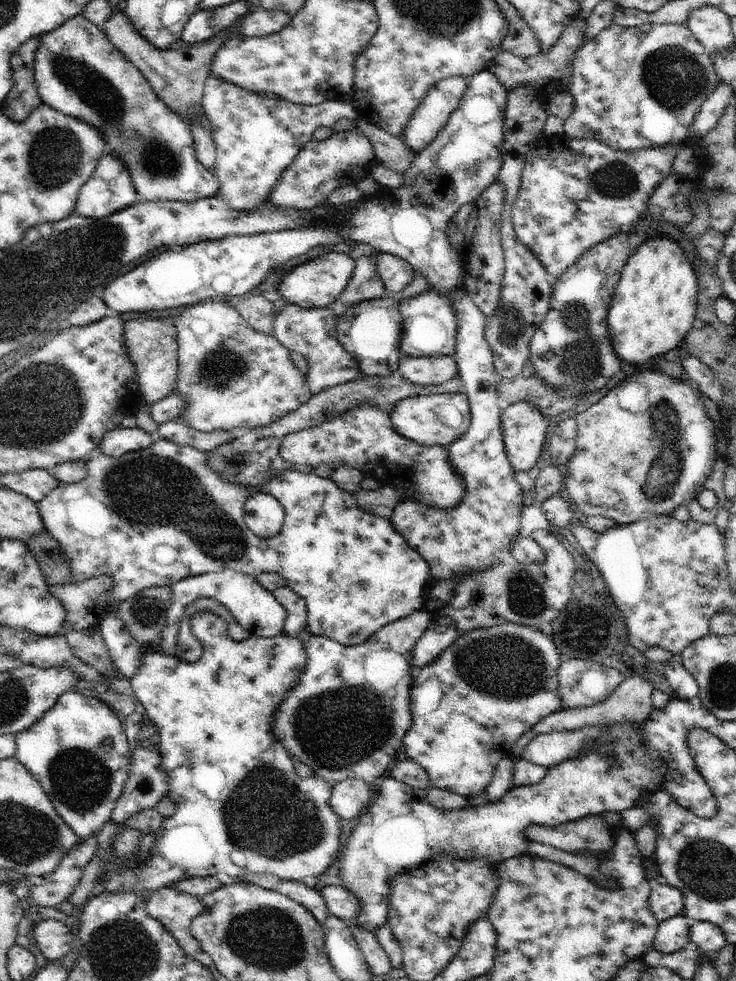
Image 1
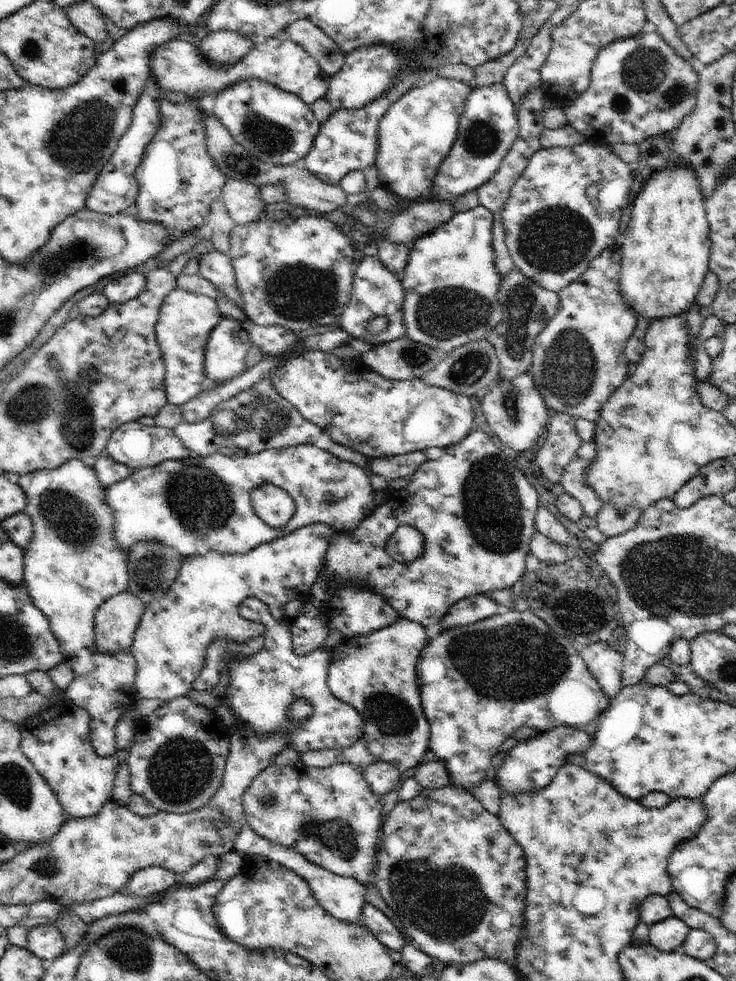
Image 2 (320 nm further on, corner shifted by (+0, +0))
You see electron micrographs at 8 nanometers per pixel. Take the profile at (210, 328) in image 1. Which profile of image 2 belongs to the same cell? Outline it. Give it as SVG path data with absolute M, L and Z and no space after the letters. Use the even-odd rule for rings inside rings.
M223 318L216 328L213 328L205 350L205 376L208 382L228 382L244 372L247 352L251 349L252 344L246 329L240 327L239 324L242 323Z

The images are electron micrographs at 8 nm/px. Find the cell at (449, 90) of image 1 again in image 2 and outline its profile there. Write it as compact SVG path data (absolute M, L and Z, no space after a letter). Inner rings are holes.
M435 76L428 84L411 88L392 104L378 125L377 155L373 162L383 188L404 201L416 201L429 194L437 171L458 136L459 120L464 112L466 99L473 89L471 85L459 80Z

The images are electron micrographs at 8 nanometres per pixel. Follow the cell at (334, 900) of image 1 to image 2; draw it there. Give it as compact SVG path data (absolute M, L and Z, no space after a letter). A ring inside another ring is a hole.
M372 904L364 906L360 920L368 926L371 934L374 934L386 949L392 948L392 950L401 953L402 949L407 945L404 936L398 931L398 928L382 911Z

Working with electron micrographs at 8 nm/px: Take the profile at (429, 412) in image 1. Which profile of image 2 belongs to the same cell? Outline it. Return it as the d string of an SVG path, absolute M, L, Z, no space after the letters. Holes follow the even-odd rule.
M247 318L243 322L242 328L246 329L252 346L258 347L262 351L264 357L268 357L269 355L272 357L283 357L283 363L280 363L277 367L274 367L274 370L271 370L271 375L269 376L270 382L274 385L276 392L279 392L280 396L283 396L290 404L292 404L292 406L294 406L294 408L297 408L300 411L300 414L306 418L306 420L317 424L324 433L328 434L328 436L330 436L332 439L332 443L348 446L348 448L352 448L352 450L360 452L360 454L366 456L366 458L369 460L379 459L380 457L405 455L412 451L423 451L432 446L438 446L438 448L445 449L446 447L462 442L472 430L475 412L473 411L471 397L459 395L458 393L452 392L447 388L430 386L423 381L423 377L416 377L414 380L393 381L380 376L372 369L368 369L366 364L360 360L357 362L354 360L351 361L350 359L340 360L340 358L338 358L334 352L313 351L312 349L306 349L300 354L298 344L301 338L296 335L295 331L288 330L280 325L268 325L267 327L263 327L257 325L255 322L252 322L252 320Z

